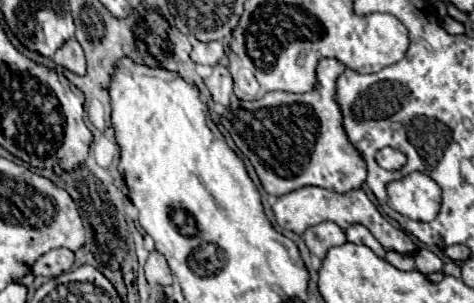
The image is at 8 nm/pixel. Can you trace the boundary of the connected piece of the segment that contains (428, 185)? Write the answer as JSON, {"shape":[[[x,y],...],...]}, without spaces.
{"shape":[[[413,172],[387,186],[389,206],[407,218],[429,222],[439,212],[441,188],[425,174]]]}

